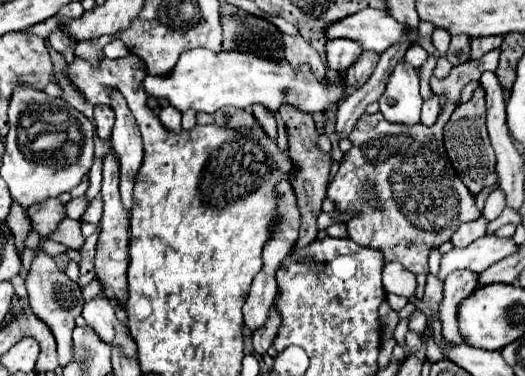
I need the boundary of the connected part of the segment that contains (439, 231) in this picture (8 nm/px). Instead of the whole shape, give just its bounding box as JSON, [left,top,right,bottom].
[327,50,499,272]

